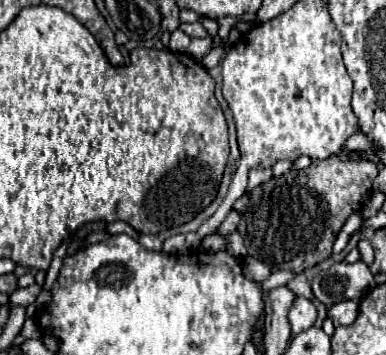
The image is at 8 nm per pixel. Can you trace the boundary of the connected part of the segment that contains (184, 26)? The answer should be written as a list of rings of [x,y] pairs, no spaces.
[[[198,21],[198,23],[180,23],[180,29],[188,35],[188,37],[200,37],[200,39],[204,39],[204,37],[208,37],[208,31],[206,31],[206,27]]]

